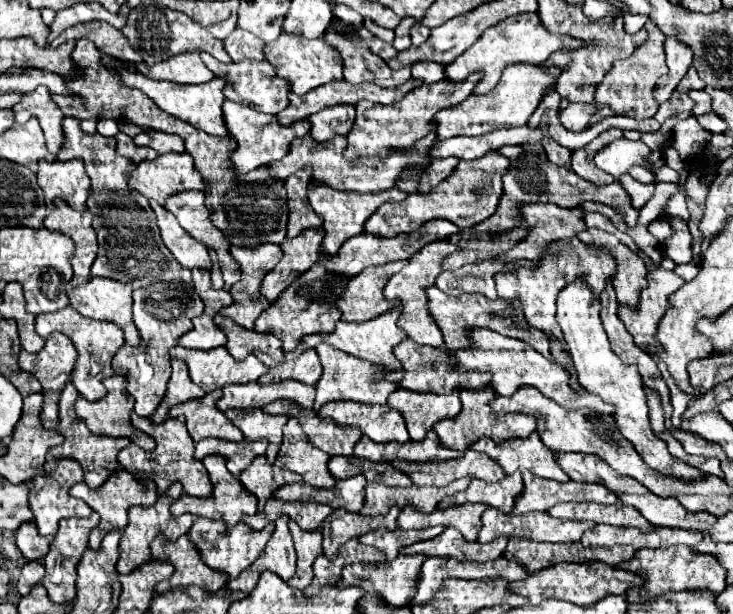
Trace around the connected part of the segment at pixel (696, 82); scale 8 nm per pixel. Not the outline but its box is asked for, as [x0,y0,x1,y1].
[679,66,703,94]

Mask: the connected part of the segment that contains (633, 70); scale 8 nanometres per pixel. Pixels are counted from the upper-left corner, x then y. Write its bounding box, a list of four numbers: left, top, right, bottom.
[595,24,667,120]

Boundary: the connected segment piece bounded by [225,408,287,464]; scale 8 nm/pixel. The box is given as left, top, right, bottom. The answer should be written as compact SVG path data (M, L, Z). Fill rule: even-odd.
M259 408L251 410L229 410L225 412L231 424L237 424L237 428L243 432L247 440L267 440L267 462L273 464L279 446L281 446L281 436L283 436L283 426L287 424L287 416L271 416L263 414Z

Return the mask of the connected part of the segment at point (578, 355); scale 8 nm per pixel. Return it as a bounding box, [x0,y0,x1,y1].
[557,276,707,480]

